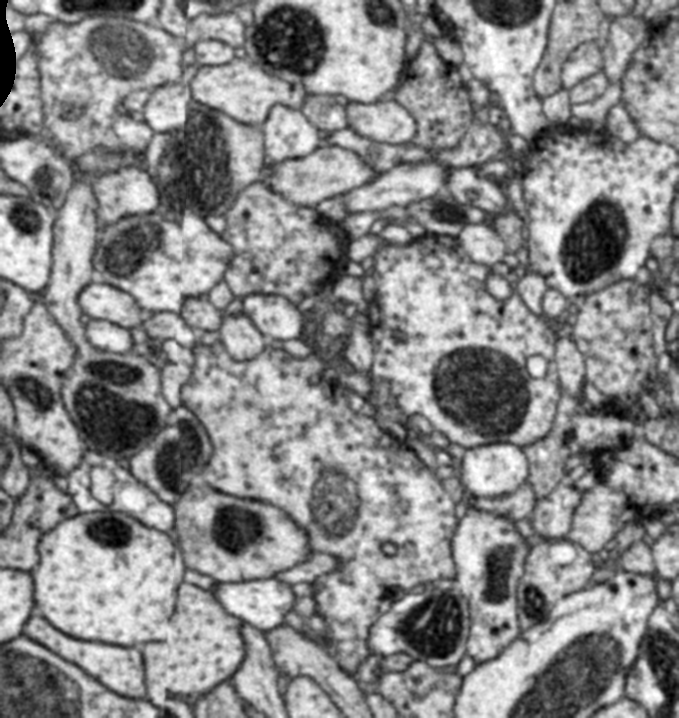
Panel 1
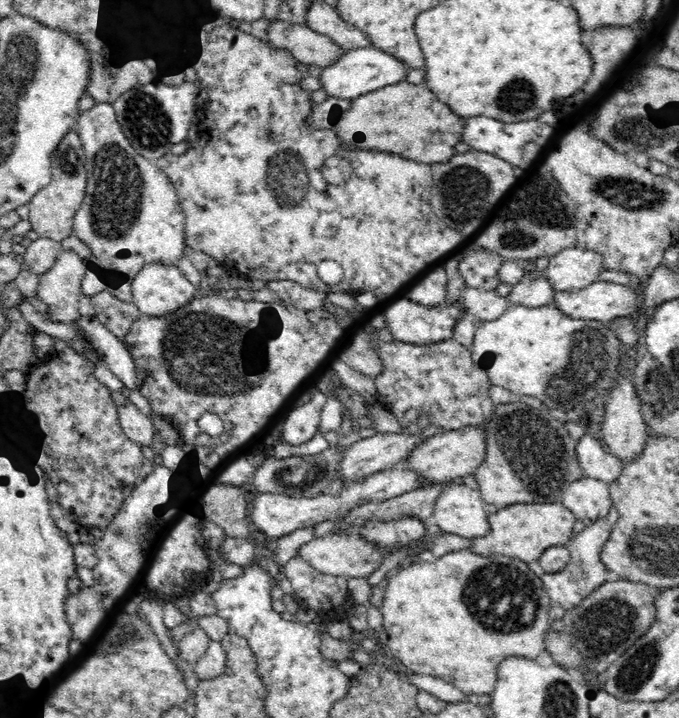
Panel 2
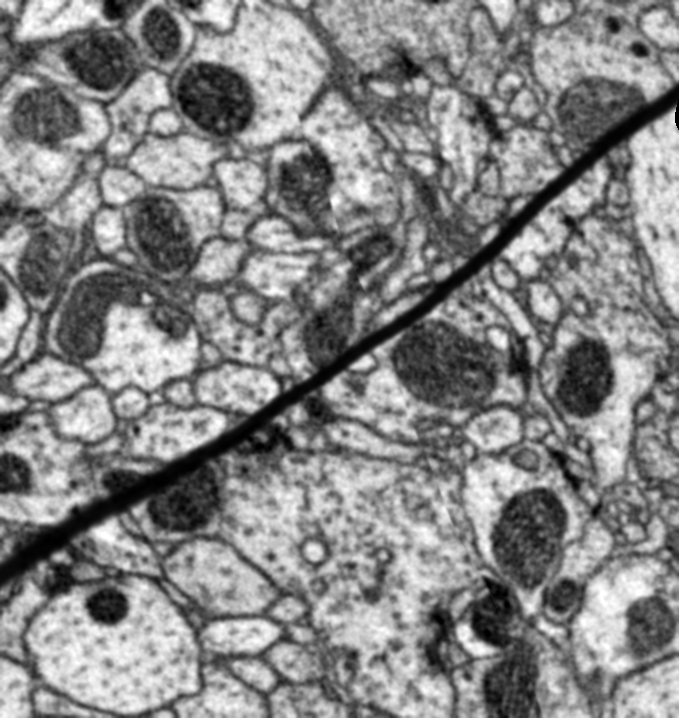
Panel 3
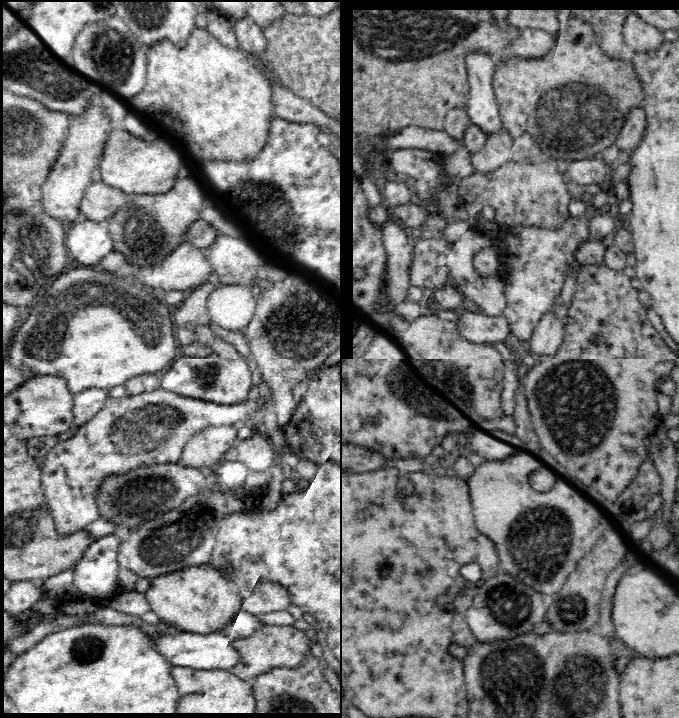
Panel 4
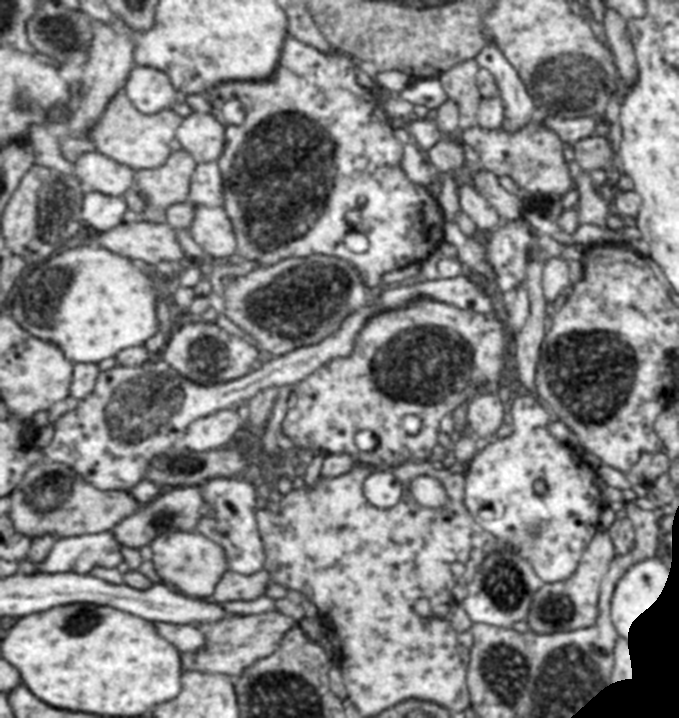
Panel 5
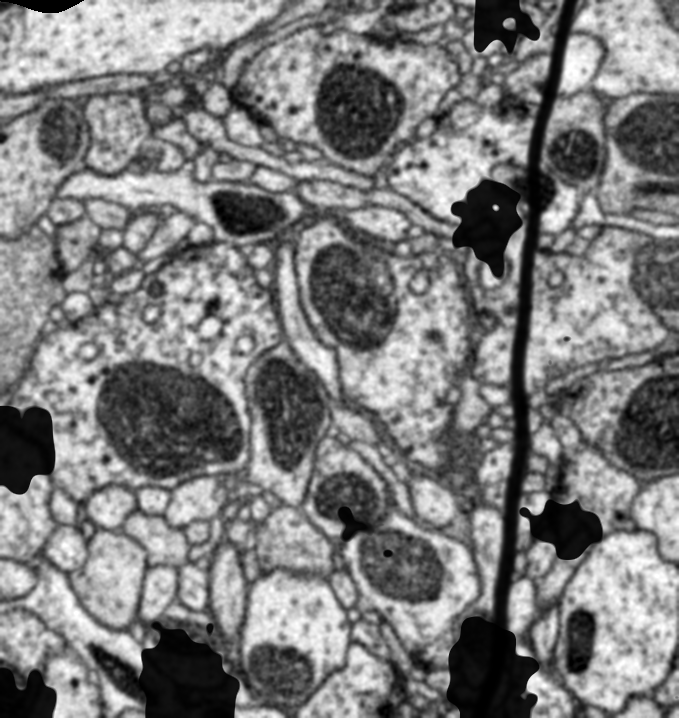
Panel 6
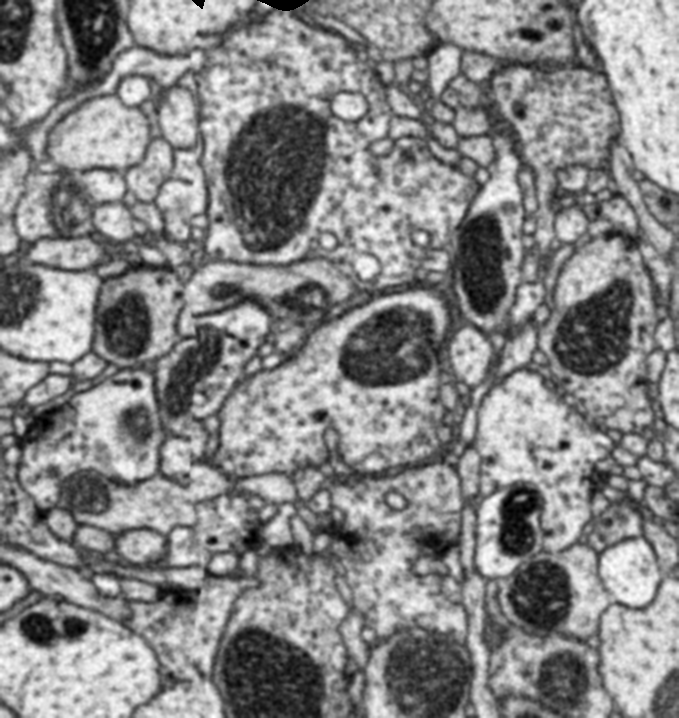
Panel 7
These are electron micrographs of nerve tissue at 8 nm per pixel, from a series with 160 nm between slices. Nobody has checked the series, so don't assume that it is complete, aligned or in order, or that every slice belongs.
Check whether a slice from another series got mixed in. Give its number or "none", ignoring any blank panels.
none

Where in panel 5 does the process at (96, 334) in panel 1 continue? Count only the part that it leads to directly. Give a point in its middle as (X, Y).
(30, 375)

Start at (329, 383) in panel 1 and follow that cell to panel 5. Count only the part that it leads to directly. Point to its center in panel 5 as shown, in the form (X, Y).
(364, 567)

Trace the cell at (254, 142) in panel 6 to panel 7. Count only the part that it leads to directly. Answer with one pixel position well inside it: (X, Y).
(571, 225)

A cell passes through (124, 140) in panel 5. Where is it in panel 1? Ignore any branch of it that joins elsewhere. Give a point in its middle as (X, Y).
(240, 89)

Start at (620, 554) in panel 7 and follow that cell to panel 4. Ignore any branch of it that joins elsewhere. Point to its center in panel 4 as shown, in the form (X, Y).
(661, 610)

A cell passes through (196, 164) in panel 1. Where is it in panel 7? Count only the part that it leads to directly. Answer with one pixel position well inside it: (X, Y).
(144, 181)

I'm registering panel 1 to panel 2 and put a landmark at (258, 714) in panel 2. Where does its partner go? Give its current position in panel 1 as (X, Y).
(547, 7)

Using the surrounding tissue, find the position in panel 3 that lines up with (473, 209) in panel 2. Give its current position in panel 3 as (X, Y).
(181, 486)

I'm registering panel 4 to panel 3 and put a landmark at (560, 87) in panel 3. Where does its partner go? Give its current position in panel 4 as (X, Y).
(550, 105)

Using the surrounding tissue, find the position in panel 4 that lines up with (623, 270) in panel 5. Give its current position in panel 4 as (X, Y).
(616, 302)

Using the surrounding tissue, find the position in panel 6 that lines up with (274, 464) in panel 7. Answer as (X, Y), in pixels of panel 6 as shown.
(471, 429)

